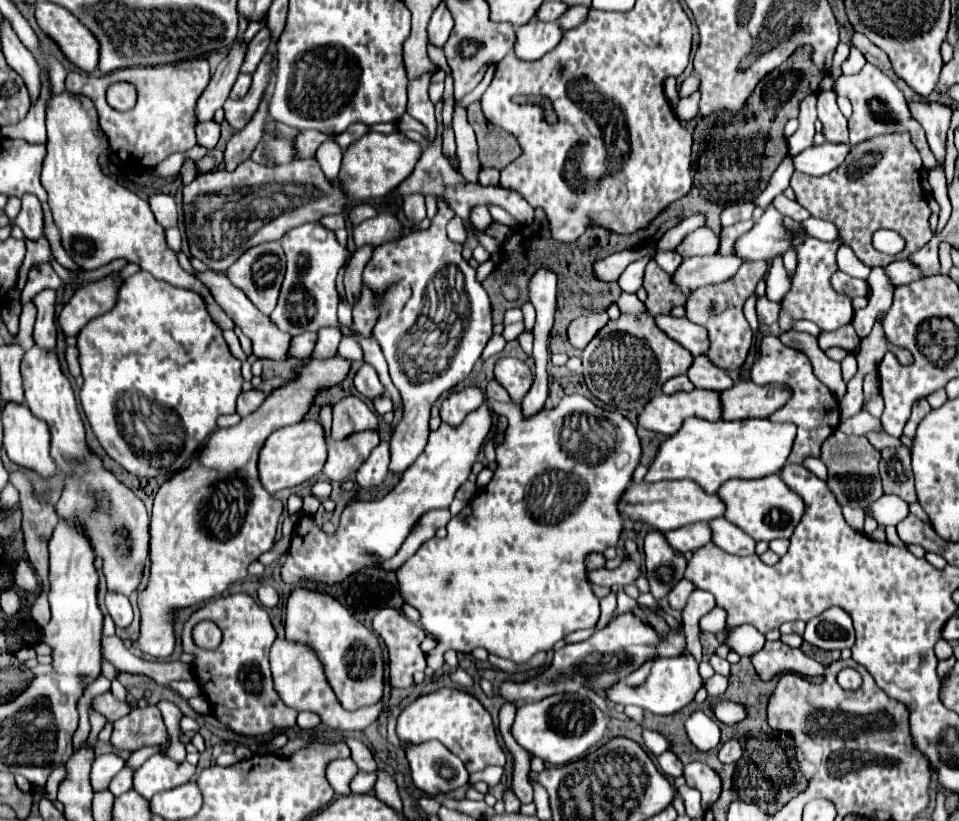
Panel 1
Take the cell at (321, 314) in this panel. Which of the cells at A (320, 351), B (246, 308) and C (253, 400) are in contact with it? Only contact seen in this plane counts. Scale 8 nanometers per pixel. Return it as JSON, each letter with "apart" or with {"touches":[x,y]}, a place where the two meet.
{"A":{"touches":[329,326]},"B":{"touches":[278,327]},"C":"apart"}

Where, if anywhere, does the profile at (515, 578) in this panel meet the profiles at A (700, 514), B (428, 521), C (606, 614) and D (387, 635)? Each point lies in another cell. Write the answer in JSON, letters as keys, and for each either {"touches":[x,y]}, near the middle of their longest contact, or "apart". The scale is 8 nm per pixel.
{"A":{"touches":[620,501]},"B":{"touches":[415,552]},"C":{"touches":[599,613]},"D":{"touches":[423,629]}}

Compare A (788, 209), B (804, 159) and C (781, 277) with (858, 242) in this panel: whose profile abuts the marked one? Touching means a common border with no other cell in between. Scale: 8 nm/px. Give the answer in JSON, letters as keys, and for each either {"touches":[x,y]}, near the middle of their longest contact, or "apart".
{"A":{"touches":[804,207]},"B":{"touches":[827,172]},"C":"apart"}

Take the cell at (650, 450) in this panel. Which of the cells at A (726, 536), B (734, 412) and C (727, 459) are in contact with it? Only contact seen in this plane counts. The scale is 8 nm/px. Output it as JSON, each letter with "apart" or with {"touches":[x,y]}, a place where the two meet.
{"A":"apart","B":"apart","C":{"touches":[658,451]}}

